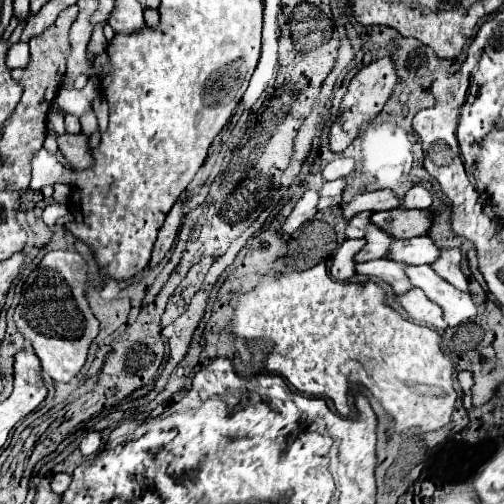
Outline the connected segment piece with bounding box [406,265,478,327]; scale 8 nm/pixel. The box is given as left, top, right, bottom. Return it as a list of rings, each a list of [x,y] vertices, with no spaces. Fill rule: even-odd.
[[[418,265],[406,269],[414,287],[420,287],[426,297],[438,303],[444,311],[444,319],[448,327],[458,327],[464,321],[474,321],[478,317],[478,309],[470,297],[470,293],[462,293],[454,289],[448,281],[444,281],[432,265]]]

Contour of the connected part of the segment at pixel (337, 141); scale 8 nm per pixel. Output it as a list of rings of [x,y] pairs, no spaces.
[[[382,57],[374,63],[370,63],[368,67],[360,69],[354,75],[354,79],[350,81],[348,93],[346,93],[342,105],[340,105],[338,121],[330,129],[330,149],[336,151],[336,153],[342,153],[358,137],[360,127],[364,123],[370,123],[372,119],[376,119],[376,115],[380,115],[380,111],[384,109],[384,105],[392,97],[396,85],[398,85],[398,75],[396,75],[396,67],[394,67],[392,57]]]

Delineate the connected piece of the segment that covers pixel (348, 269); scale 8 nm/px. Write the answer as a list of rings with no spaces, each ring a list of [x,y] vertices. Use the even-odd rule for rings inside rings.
[[[346,239],[342,243],[342,247],[338,249],[338,253],[334,255],[334,263],[330,267],[330,273],[342,281],[348,281],[350,277],[354,277],[354,273],[356,273],[354,257],[362,247],[364,247],[364,239]]]

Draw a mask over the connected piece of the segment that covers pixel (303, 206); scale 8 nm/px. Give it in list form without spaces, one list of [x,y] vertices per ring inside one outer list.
[[[308,189],[304,195],[302,195],[302,199],[298,201],[298,205],[294,207],[294,211],[292,211],[292,215],[286,219],[286,223],[282,225],[282,229],[284,229],[284,233],[292,233],[294,229],[298,229],[302,223],[306,223],[308,219],[312,219],[314,215],[316,215],[316,205],[318,205],[318,199],[320,197],[320,193],[318,193],[318,189]]]

